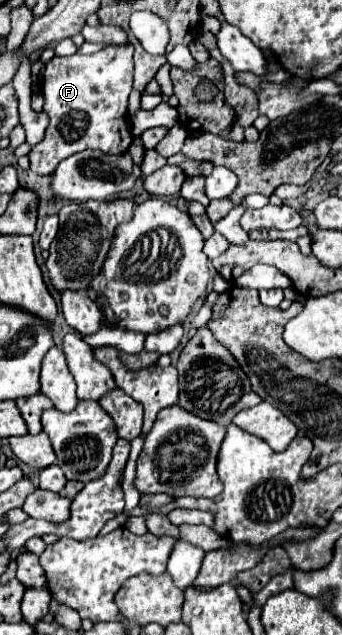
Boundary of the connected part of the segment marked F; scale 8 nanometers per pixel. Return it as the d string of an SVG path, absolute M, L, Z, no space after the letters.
M130 44L124 46L104 46L102 50L94 54L72 54L72 56L54 56L50 62L46 62L44 72L44 84L42 84L42 96L46 100L44 112L50 116L50 126L46 130L46 136L40 144L32 148L30 156L30 170L40 174L52 174L62 162L62 158L68 158L70 154L78 154L82 150L102 150L104 154L124 154L128 146L132 144L132 134L128 130L128 96L132 92L132 76L134 76L134 64L132 64L132 52L134 48Z

